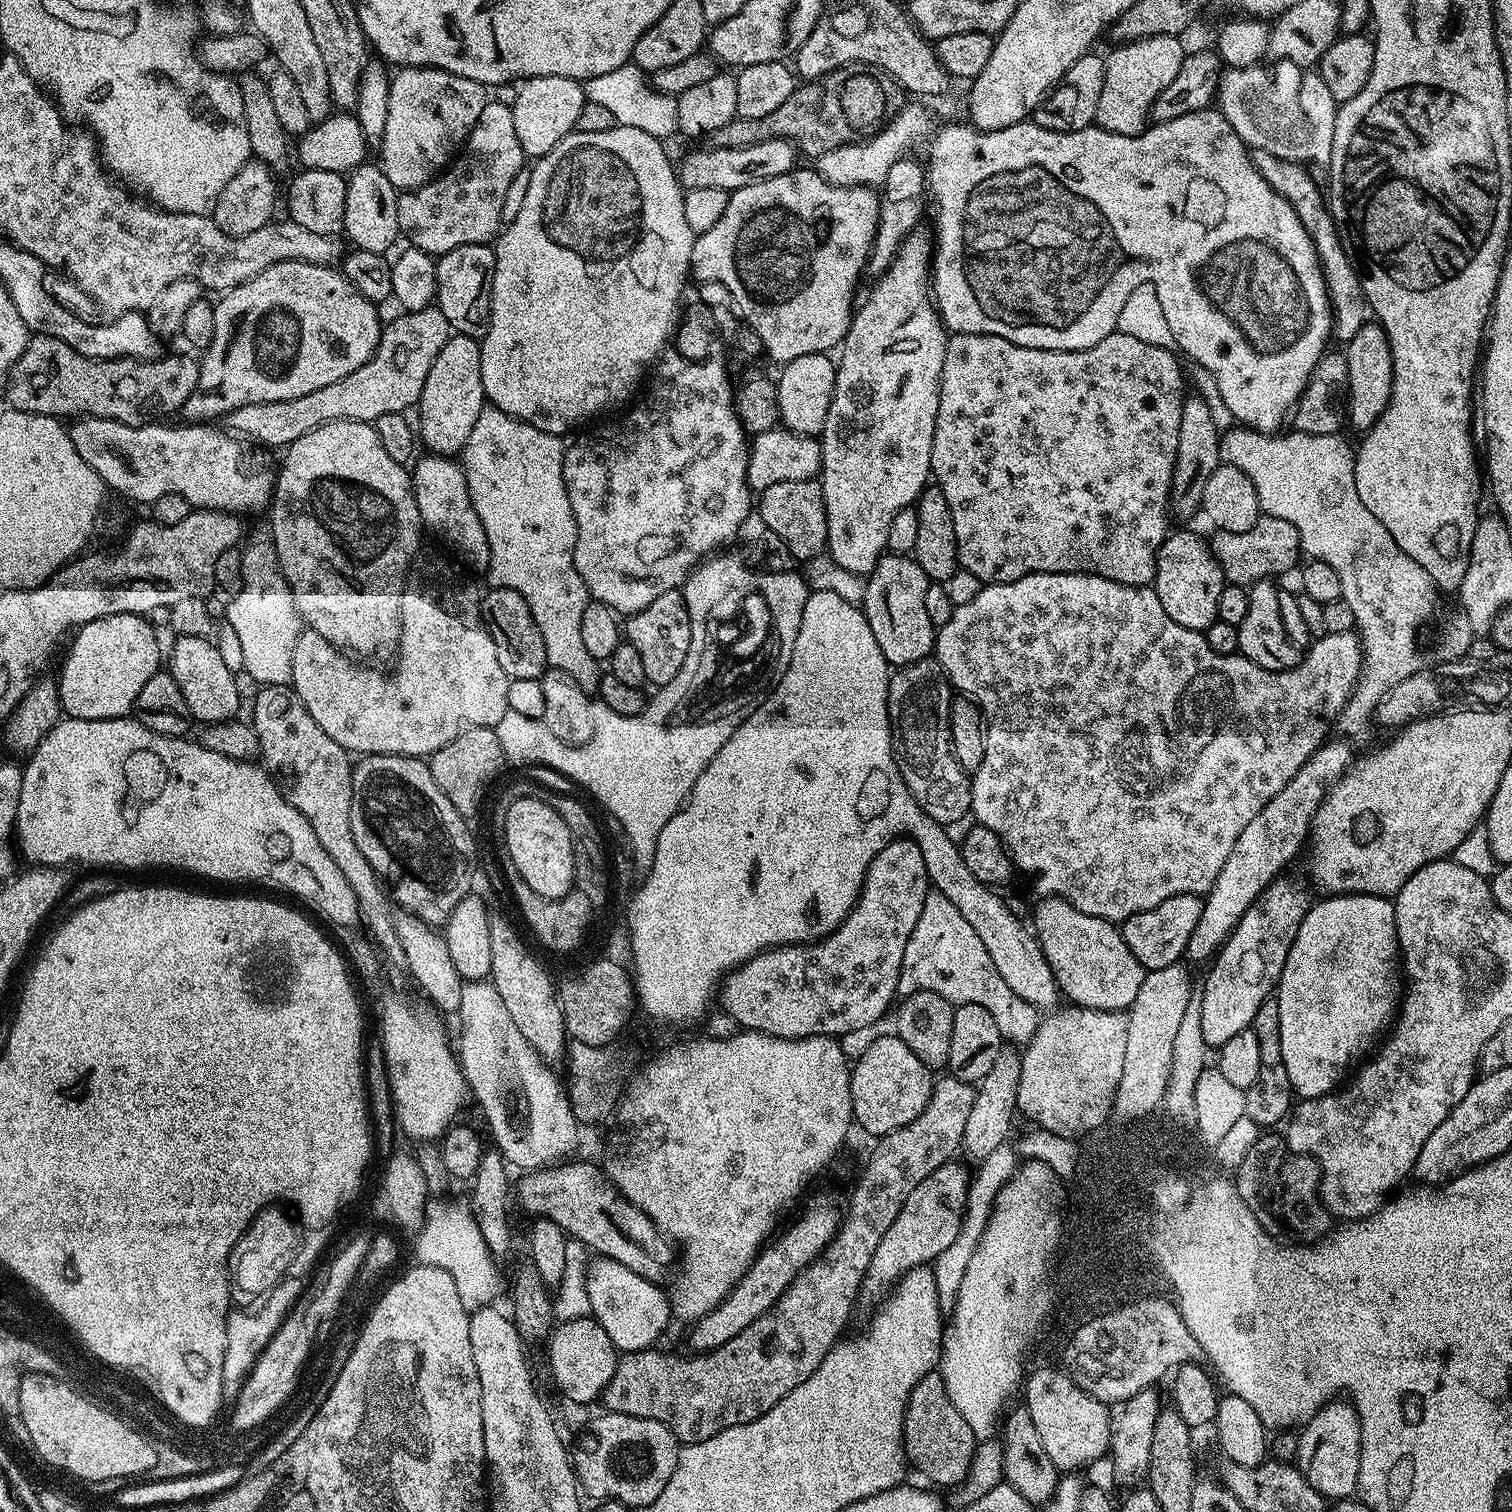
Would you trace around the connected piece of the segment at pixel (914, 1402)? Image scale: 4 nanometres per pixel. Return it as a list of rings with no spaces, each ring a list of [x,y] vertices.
[[[939,1371],[926,1374],[926,1378],[922,1378],[922,1382],[918,1382],[918,1386],[910,1394],[904,1415],[904,1454],[907,1463],[911,1467],[913,1464],[926,1479],[933,1480],[936,1484],[957,1486],[967,1477],[977,1445],[974,1430],[970,1430],[970,1422],[966,1422],[966,1418],[962,1418],[954,1402],[950,1402],[950,1394],[944,1385],[944,1377]]]

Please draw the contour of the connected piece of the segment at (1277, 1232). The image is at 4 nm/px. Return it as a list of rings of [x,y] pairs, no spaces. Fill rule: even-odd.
[[[1261,1135],[1259,1140],[1250,1147],[1240,1168],[1234,1172],[1234,1183],[1242,1202],[1258,1218],[1258,1222],[1270,1235],[1277,1238],[1291,1238],[1297,1245],[1315,1244],[1323,1240],[1329,1232],[1333,1231],[1334,1220],[1324,1203],[1320,1200],[1320,1167],[1313,1156],[1293,1152],[1288,1146],[1287,1139],[1283,1135]]]

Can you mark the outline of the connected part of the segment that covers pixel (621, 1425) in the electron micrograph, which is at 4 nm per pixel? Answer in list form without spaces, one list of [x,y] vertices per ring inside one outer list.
[[[609,1411],[603,1415],[597,1415],[581,1431],[585,1432],[576,1444],[576,1452],[574,1448],[571,1453],[579,1487],[596,1502],[616,1501],[629,1510],[650,1506],[666,1490],[666,1482],[674,1474],[680,1453],[676,1435],[662,1422],[650,1418]]]

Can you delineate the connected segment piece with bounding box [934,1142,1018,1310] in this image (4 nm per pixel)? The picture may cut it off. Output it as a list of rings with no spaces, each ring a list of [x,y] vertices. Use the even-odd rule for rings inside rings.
[[[1006,1142],[1002,1146],[998,1146],[998,1150],[990,1150],[990,1154],[986,1154],[986,1158],[979,1161],[978,1168],[980,1170],[977,1174],[975,1172],[968,1188],[968,1201],[964,1207],[964,1221],[960,1227],[958,1238],[954,1238],[954,1243],[948,1249],[942,1250],[940,1257],[934,1261],[940,1306],[944,1310],[954,1308],[956,1295],[959,1287],[962,1286],[962,1278],[966,1275],[966,1268],[970,1266],[970,1258],[983,1236],[983,1231],[987,1228],[988,1219],[991,1218],[992,1209],[996,1205],[996,1196],[1017,1172],[1017,1149],[1011,1143]]]

